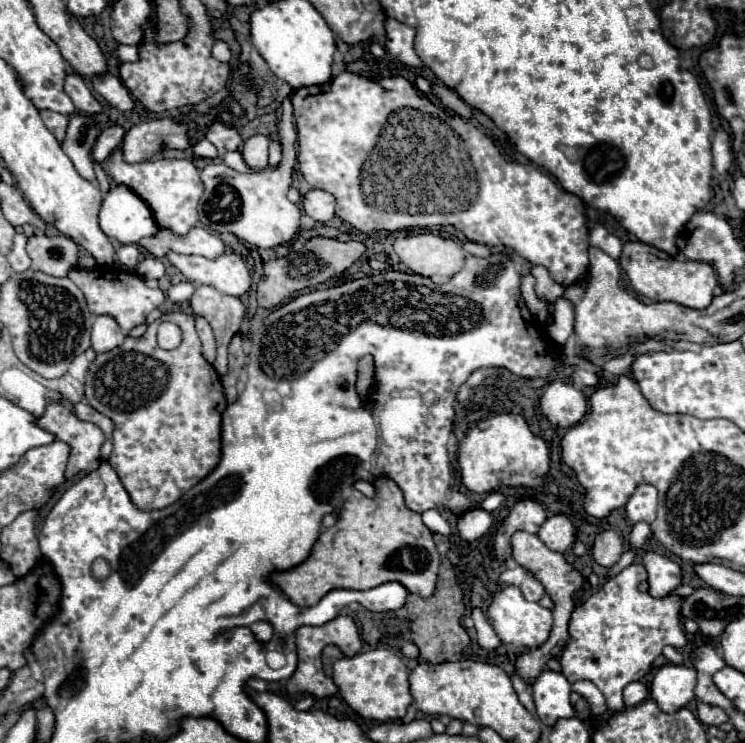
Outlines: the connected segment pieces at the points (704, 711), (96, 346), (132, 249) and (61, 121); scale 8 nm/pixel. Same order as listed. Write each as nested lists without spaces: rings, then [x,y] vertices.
[[[698,701],[698,719],[704,723],[704,725],[722,725],[728,721],[728,715],[718,709],[718,707],[712,707],[712,705],[706,705],[702,701]]]
[[[110,315],[96,317],[96,321],[92,325],[92,349],[96,353],[110,351],[110,349],[122,345],[124,339],[126,339],[126,335],[120,329],[120,325],[114,321],[114,317],[110,317]]]
[[[120,245],[120,249],[118,249],[116,255],[118,255],[118,261],[120,261],[124,267],[132,269],[132,267],[138,265],[140,249],[138,249],[138,245]]]
[[[40,111],[40,117],[44,121],[44,125],[52,131],[52,135],[62,141],[66,135],[66,127],[68,127],[68,117],[62,113],[54,113],[54,111]]]

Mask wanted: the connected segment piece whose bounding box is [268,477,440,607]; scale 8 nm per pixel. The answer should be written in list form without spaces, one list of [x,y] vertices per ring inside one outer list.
[[[374,477],[372,485],[376,491],[372,499],[360,491],[346,497],[336,525],[320,533],[306,561],[288,571],[270,573],[268,581],[294,605],[314,607],[332,589],[372,589],[386,581],[398,581],[422,597],[432,595],[440,565],[432,531],[422,523],[420,513],[404,505],[404,495],[390,477]]]

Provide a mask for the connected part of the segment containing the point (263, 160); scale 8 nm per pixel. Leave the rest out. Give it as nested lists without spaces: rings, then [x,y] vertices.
[[[252,135],[242,147],[242,157],[250,169],[254,171],[266,169],[268,167],[268,137]]]

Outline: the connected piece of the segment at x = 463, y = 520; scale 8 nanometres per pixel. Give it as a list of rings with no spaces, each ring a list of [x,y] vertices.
[[[472,509],[466,511],[460,519],[458,519],[458,531],[460,537],[464,541],[476,541],[480,539],[492,525],[492,515],[484,509]]]

